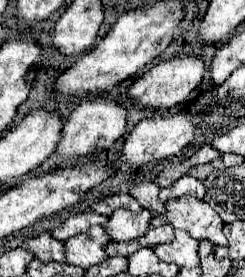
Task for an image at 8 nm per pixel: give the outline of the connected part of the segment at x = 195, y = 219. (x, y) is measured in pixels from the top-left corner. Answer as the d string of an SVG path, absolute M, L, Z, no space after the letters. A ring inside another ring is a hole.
M193 196L169 198L165 204L167 212L151 220L151 226L171 224L173 228L185 230L195 240L209 240L215 246L225 246L223 220L219 214L203 200Z

